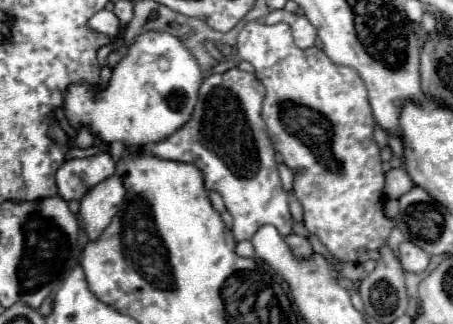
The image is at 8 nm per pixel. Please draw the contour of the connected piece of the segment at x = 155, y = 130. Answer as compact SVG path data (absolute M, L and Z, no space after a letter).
M145 33L135 39L125 57L113 67L107 89L73 85L67 91L65 115L73 127L89 125L105 143L121 141L133 149L165 139L189 121L203 73L183 43L169 33Z

